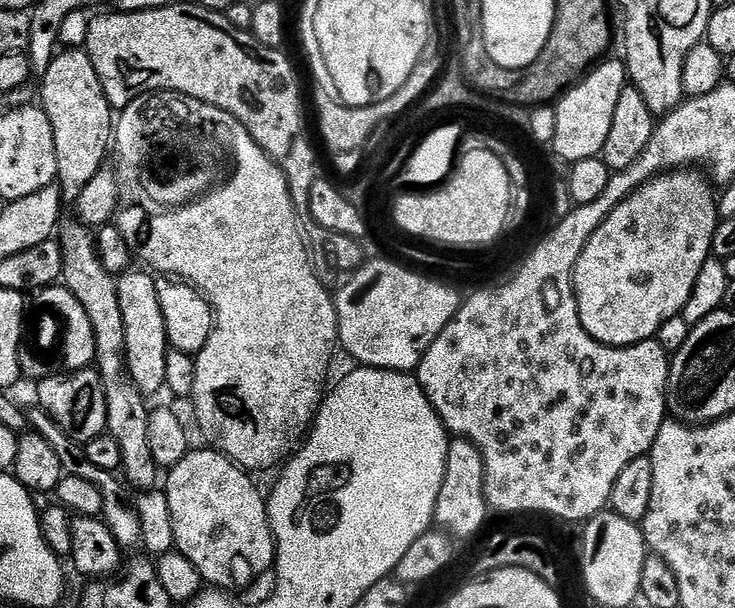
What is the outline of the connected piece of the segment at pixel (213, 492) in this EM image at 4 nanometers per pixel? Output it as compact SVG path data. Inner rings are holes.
M203 446L195 452L189 450L185 452L181 460L169 467L166 474L168 474L168 488L166 487L166 495L168 498L168 505L170 506L170 518L172 519L172 538L174 541L175 551L181 552L194 566L194 570L198 570L201 581L205 585L211 586L216 590L233 590L232 588L244 588L251 582L255 576L260 576L264 571L271 569L276 562L275 551L269 550L270 548L270 529L268 526L268 510L266 507L265 497L260 497L258 489L252 485L252 480L247 471L241 468L239 464L233 464L223 452L213 450L211 447Z

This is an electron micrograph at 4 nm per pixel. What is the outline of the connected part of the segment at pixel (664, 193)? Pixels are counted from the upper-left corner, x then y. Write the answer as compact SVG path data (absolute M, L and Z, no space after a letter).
M673 170L661 172L659 176L647 180L641 188L635 188L620 205L604 219L602 226L594 230L594 234L586 242L582 254L572 271L572 289L576 292L576 305L580 321L585 330L600 344L607 344L610 348L629 348L632 344L641 344L643 340L653 339L659 333L660 327L670 318L683 313L686 302L698 280L698 274L704 263L712 256L712 239L718 223L718 200L708 189L709 181L699 176L696 170Z

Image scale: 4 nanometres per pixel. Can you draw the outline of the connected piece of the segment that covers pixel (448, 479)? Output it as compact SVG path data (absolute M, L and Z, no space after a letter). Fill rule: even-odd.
M449 439L444 481L436 503L435 527L443 530L449 537L457 536L460 540L468 540L487 522L488 515L490 509L484 493L482 454L466 439Z

